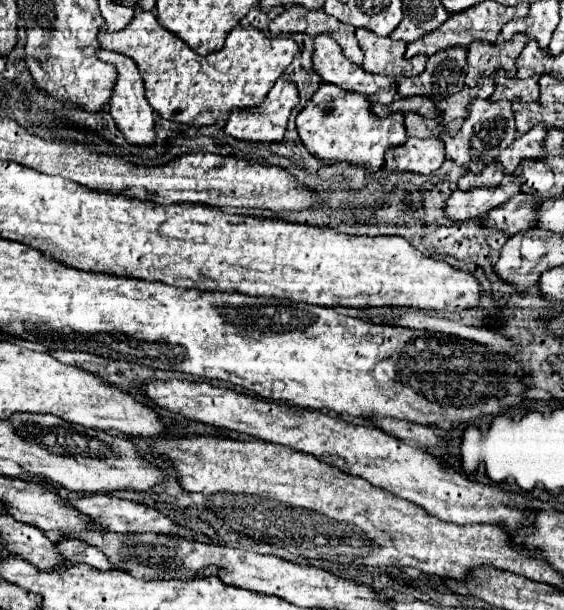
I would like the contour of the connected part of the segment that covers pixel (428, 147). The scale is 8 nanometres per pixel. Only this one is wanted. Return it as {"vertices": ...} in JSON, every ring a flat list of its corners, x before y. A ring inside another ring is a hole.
{"vertices":[[407,138,403,146,391,148,385,154,385,170,391,172,415,172,431,174,441,168,445,160,445,148,439,138]]}

